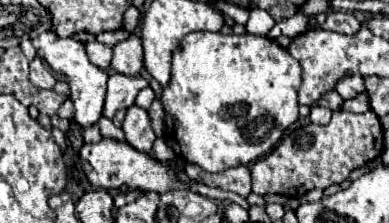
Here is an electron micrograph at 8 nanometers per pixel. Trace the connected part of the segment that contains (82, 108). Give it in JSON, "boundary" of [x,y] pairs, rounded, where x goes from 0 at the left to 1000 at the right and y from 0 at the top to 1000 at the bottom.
{"boundary":[[[118,139],[103,166],[93,166],[82,193],[87,193],[93,229],[98,229],[98,256],[108,256],[129,291],[129,309],[144,327],[144,345],[154,345],[159,363],[170,363],[180,381],[180,444],[185,444],[190,498],[195,498],[190,543],[206,570],[242,561],[257,534],[257,507],[262,507],[262,480],[267,480],[278,327],[252,309],[252,300],[242,300],[226,274],[216,202],[206,184],[195,184],[195,175],[180,175],[180,166],[159,175],[139,139]]]}

